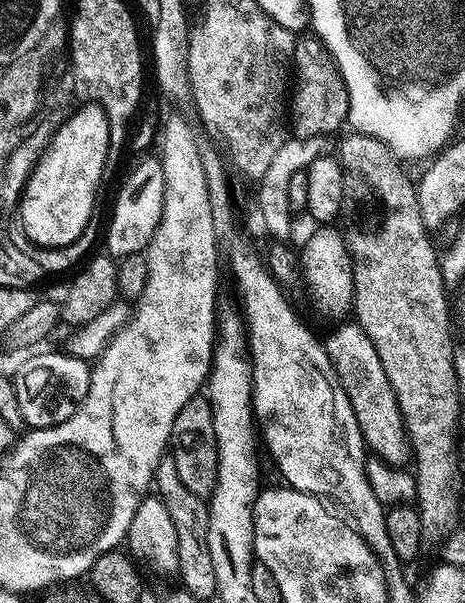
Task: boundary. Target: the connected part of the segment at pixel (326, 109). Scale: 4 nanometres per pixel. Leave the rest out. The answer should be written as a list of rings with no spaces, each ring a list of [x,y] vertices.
[[[298,37],[293,44],[291,70],[295,75],[295,85],[291,90],[291,134],[294,138],[321,140],[324,134],[333,134],[348,123],[349,93],[328,48],[320,38],[308,37]]]

